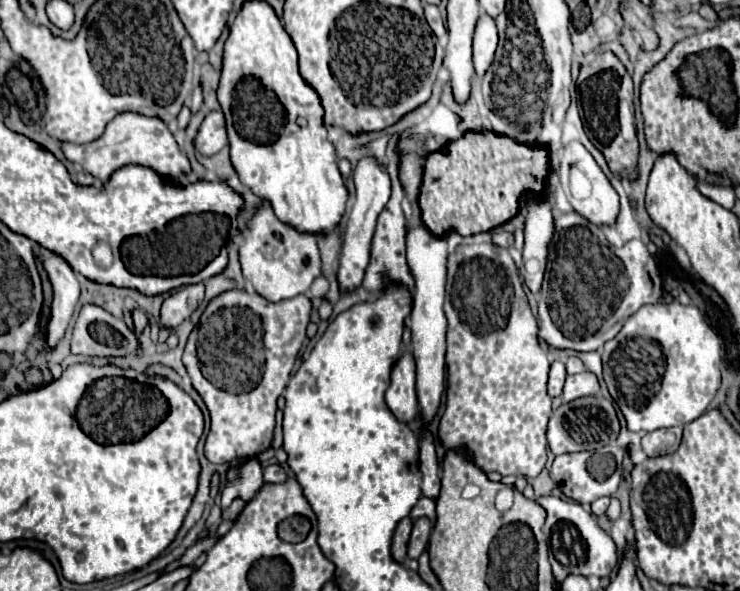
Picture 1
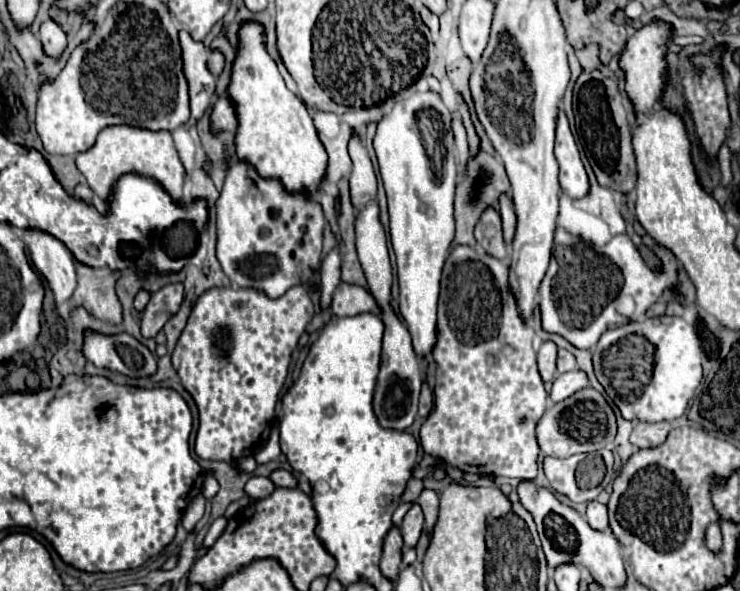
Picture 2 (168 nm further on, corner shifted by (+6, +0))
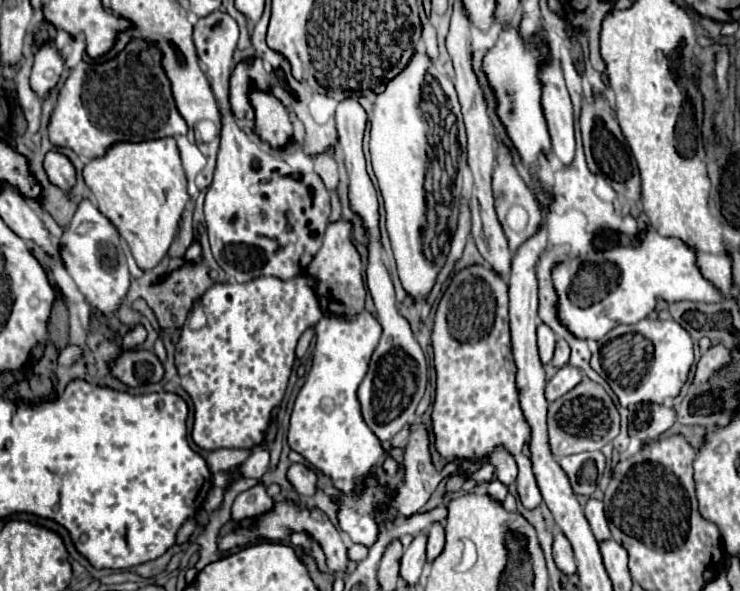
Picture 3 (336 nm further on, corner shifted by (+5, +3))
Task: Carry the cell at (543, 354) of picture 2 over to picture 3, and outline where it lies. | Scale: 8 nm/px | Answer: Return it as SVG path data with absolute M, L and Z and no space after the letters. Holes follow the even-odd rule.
M540 323L540 325L538 325L538 349L540 349L540 359L542 359L544 365L552 361L554 345L556 345L556 335L554 335L554 331L552 331L548 325Z

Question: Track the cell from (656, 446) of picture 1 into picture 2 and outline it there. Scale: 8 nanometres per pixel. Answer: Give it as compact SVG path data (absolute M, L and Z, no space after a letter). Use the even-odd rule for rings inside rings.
M637 422L631 434L631 444L637 448L655 448L661 446L669 434L671 426L669 422L657 422L657 424L647 424L647 422Z

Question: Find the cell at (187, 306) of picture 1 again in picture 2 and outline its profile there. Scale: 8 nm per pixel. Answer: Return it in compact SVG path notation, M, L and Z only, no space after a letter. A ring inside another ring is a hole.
M167 284L159 292L155 292L143 310L141 318L141 334L145 338L157 336L157 332L165 326L165 322L175 316L183 302L183 284Z

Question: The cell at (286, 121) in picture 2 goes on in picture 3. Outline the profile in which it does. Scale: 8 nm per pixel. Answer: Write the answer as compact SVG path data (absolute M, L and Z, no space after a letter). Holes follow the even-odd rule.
M256 89L250 93L250 101L256 111L256 135L274 149L284 147L292 137L292 125L284 105L272 93L262 93Z

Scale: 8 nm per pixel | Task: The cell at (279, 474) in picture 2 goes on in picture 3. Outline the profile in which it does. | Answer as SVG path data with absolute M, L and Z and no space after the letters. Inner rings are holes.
M300 463L290 465L290 469L288 469L288 479L290 479L290 483L294 485L294 489L296 489L298 495L310 497L310 495L316 493L318 475L316 475L312 469L308 469L306 465L300 465Z

